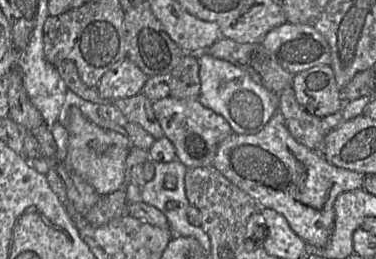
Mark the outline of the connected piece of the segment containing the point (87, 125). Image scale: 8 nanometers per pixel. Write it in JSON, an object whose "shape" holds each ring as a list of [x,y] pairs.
{"shape":[[[72,107],[68,123],[68,152],[64,160],[101,196],[120,189],[126,183],[126,159],[133,147],[131,139],[120,133],[99,127],[78,107]]]}

